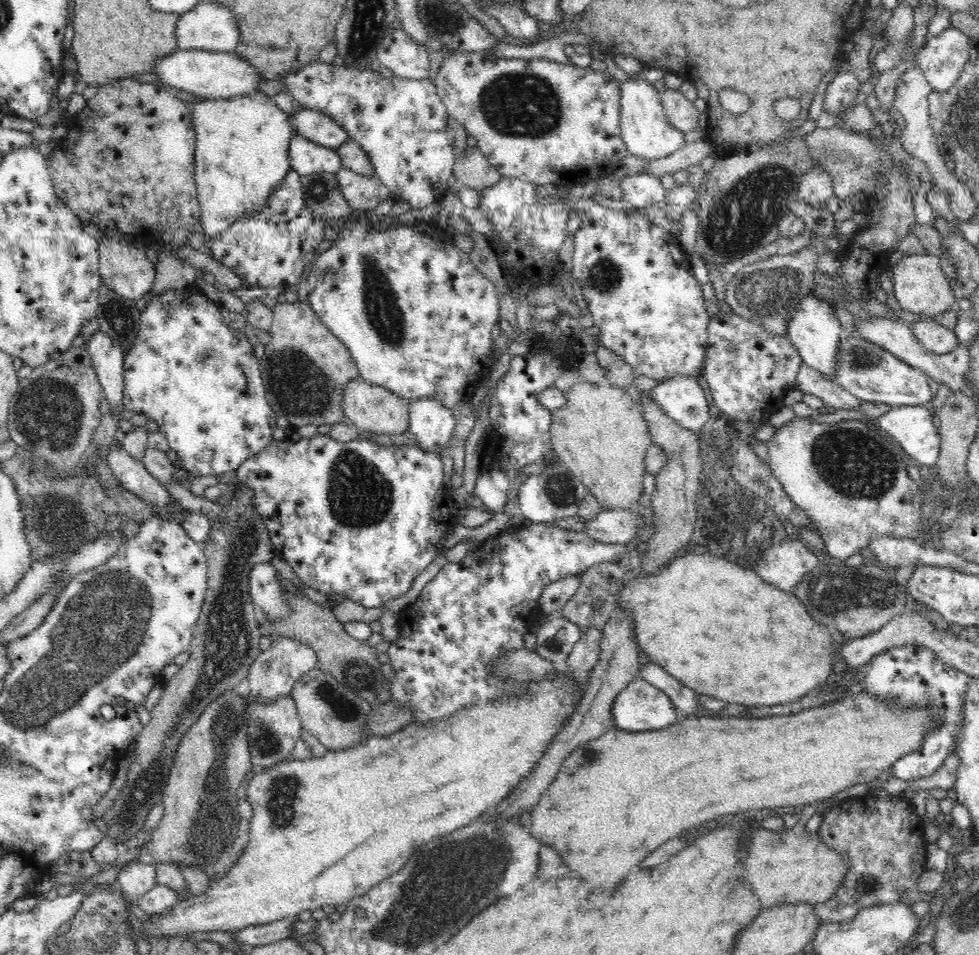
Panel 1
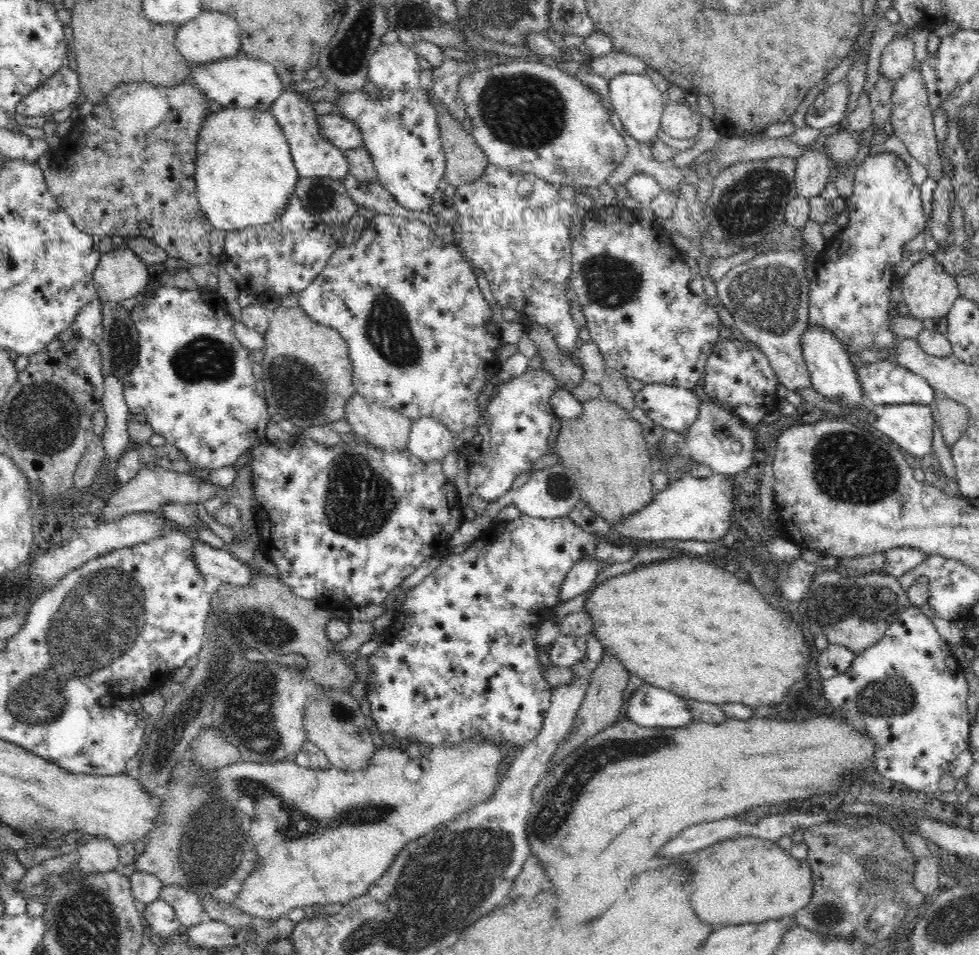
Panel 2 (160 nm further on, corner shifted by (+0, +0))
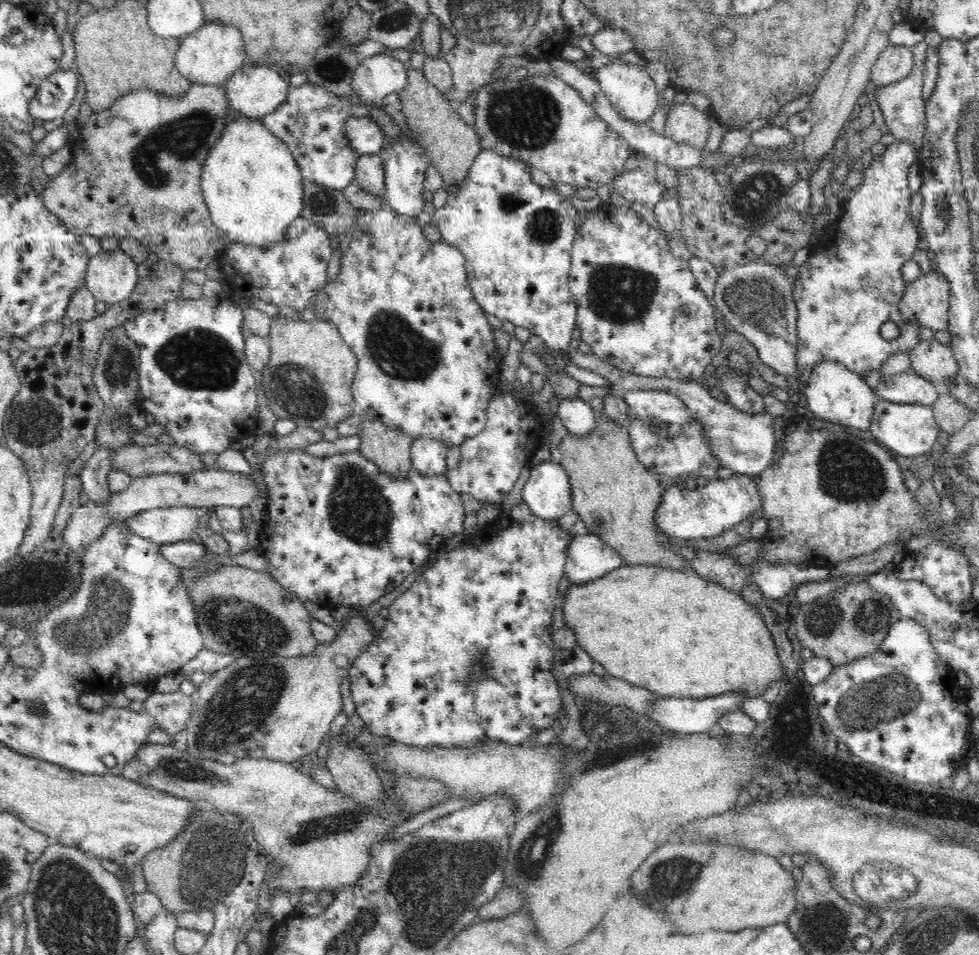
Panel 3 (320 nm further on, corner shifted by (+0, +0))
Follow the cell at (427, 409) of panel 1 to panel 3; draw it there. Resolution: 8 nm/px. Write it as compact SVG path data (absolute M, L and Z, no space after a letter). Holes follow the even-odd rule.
M416 438L411 446L413 469L424 475L445 474L446 452L449 447L435 438Z

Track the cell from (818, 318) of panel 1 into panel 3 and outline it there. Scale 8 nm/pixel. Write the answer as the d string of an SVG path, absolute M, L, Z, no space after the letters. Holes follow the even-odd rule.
M825 359L820 364L816 364L802 393L807 400L808 408L812 410L812 414L816 418L834 422L834 424L839 424L855 433L863 430L868 432L878 398L875 396L875 392L868 387L864 378L848 370L839 362Z

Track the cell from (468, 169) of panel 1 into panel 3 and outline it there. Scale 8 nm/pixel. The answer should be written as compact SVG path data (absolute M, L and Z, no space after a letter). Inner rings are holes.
M406 61L408 69L408 88L397 92L402 105L401 112L406 117L409 130L417 136L417 142L423 146L431 165L438 169L448 188L458 185L468 176L469 168L483 149L474 127L468 126L464 120L451 110L448 98L440 93L427 79L423 70L411 66Z

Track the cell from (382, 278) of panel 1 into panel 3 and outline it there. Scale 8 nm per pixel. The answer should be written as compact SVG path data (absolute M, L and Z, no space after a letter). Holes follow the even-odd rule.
M388 202L382 207L361 216L351 230L351 243L342 255L341 268L334 282L324 284L316 290L314 297L316 318L336 326L344 342L354 351L357 358L357 372L352 383L355 402L364 410L364 416L375 418L386 426L395 427L407 434L413 441L416 438L435 438L450 447L460 446L468 438L478 436L484 430L487 421L487 408L492 400L492 392L500 384L499 366L502 355L494 343L494 330L488 323L486 312L476 302L468 282L465 256L455 246L444 243L429 229L422 229L416 217L398 214Z

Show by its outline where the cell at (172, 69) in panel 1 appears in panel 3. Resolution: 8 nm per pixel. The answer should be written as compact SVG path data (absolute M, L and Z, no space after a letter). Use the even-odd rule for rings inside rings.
M245 64L224 84L224 92L229 98L229 107L235 115L248 119L262 120L268 114L273 114L285 102L288 96L289 84L276 70L266 65Z

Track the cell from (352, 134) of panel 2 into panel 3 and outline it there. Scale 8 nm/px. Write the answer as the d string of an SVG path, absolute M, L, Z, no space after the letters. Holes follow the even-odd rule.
M351 117L344 126L344 133L356 158L364 154L379 154L385 144L382 129L370 117Z

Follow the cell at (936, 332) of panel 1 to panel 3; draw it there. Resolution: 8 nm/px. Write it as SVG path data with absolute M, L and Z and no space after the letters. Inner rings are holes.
M935 338L920 340L912 348L909 357L910 370L940 389L950 384L954 376L959 376L958 361L953 355L953 350Z

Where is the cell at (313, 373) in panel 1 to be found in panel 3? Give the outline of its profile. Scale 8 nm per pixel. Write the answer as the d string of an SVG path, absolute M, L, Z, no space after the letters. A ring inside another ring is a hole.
M279 315L271 325L271 355L261 380L269 407L277 418L304 420L316 430L336 427L352 415L356 404L351 389L358 368L356 354L330 322L293 319Z

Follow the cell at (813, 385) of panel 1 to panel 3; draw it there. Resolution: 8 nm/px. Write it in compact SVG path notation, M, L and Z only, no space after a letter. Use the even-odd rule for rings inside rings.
M750 262L724 271L714 284L713 301L721 325L732 326L756 347L762 362L780 376L797 378L798 311L792 298L793 282L776 264Z

